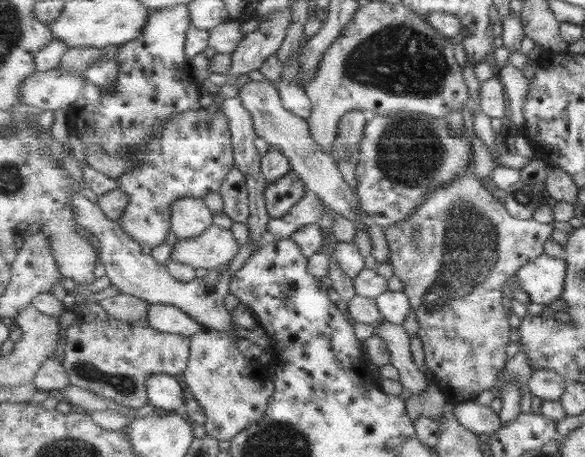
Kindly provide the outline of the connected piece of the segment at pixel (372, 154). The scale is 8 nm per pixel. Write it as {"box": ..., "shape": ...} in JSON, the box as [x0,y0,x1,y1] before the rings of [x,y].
{"box":[356,112,474,226],"shape":[[[404,112],[395,115],[374,115],[366,123],[360,154],[356,158],[357,197],[363,211],[367,214],[367,226],[392,226],[411,218],[413,212],[425,201],[435,186],[450,184],[459,174],[468,171],[474,160],[472,142],[468,136],[457,135],[447,119],[430,115]]]}

